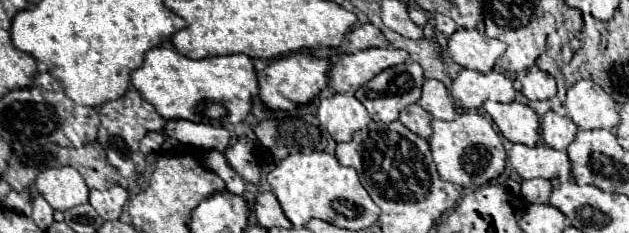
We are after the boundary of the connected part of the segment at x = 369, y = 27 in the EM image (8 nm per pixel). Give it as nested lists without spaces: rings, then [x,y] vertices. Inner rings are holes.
[[[372,23],[358,25],[348,33],[348,41],[356,49],[370,49],[370,47],[390,47],[388,39],[376,29]]]

